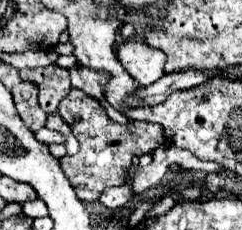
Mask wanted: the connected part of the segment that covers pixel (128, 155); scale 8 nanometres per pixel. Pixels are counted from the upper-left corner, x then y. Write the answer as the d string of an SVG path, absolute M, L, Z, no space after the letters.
M71 89L69 95L59 103L57 113L73 125L73 135L79 141L79 151L75 157L65 155L61 167L71 181L77 197L81 201L97 201L101 191L111 185L125 185L127 173L131 169L131 159L155 151L163 141L163 127L159 123L129 121L129 125L115 123L107 117L103 105L79 89Z

